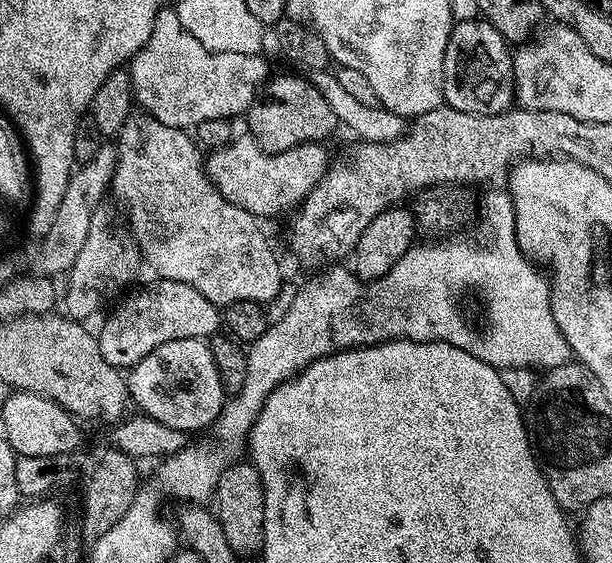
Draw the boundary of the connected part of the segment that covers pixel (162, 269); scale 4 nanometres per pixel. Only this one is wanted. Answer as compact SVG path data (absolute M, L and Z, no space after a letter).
M133 113L122 125L114 143L116 172L110 191L128 210L127 230L140 246L143 262L147 266L149 263L160 279L182 281L221 309L238 301L268 305L280 291L280 263L260 228L261 220L222 197L210 181L205 156L200 156L195 141L188 135L191 134L185 128L162 125L162 121L147 113Z

